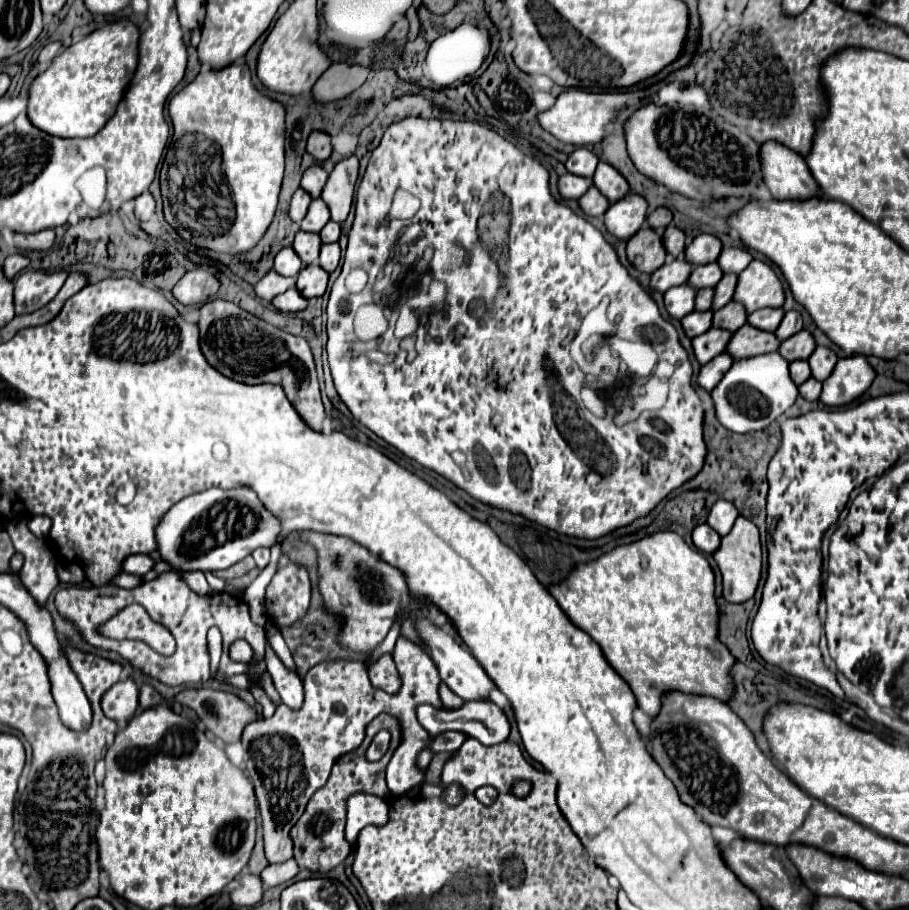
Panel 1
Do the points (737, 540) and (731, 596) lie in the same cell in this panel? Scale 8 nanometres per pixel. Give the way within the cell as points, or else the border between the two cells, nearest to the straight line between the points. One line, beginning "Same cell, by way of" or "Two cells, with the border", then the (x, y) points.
Same cell, by way of (734, 596)

